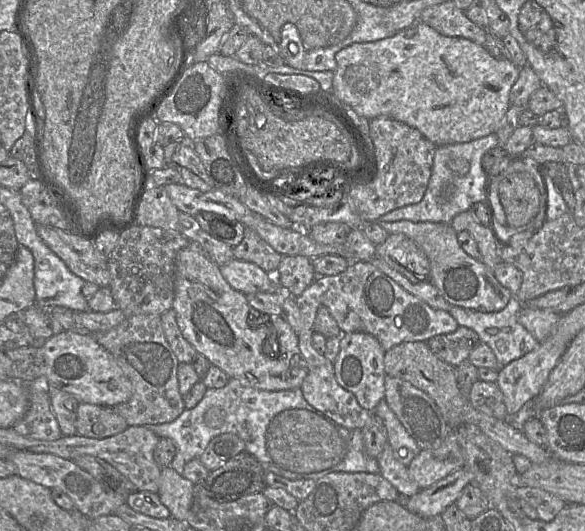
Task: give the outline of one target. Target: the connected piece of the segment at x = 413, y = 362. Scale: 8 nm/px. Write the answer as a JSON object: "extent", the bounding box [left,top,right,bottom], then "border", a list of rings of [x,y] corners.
{"extent":[385,341,470,429],"border":[[[425,341],[402,342],[385,351],[385,372],[388,376],[410,382],[416,388],[428,394],[437,404],[447,424],[456,429],[463,424],[463,411],[470,403],[458,387],[456,367],[438,358]]]}

